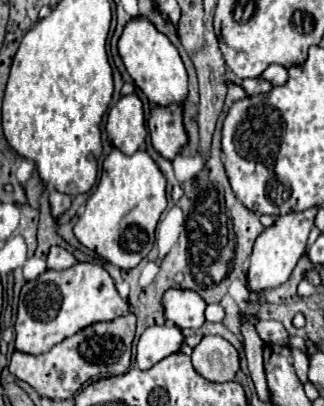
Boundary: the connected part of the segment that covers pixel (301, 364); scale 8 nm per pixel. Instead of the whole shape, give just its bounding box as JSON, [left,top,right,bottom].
[292,349,308,383]

